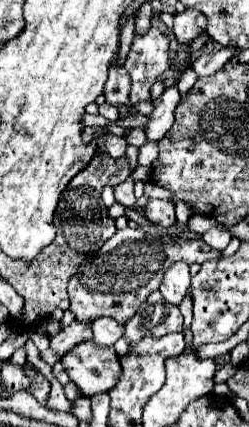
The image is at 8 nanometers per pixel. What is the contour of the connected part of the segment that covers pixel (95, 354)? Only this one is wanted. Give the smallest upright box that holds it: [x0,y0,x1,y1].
[65,341,121,397]

